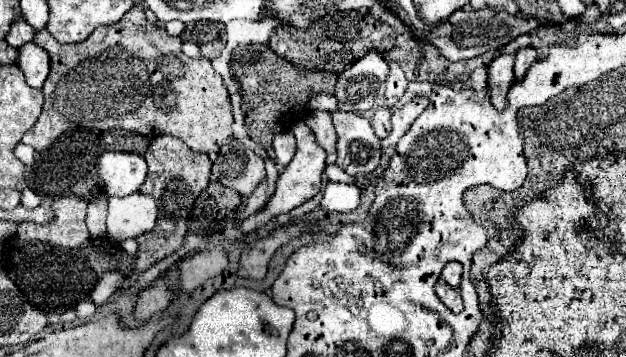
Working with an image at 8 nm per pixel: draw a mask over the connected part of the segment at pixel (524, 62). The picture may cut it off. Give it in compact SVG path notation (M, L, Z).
M520 48L516 52L516 62L514 62L514 74L516 74L516 80L522 80L528 72L528 68L538 60L538 54L534 48Z

